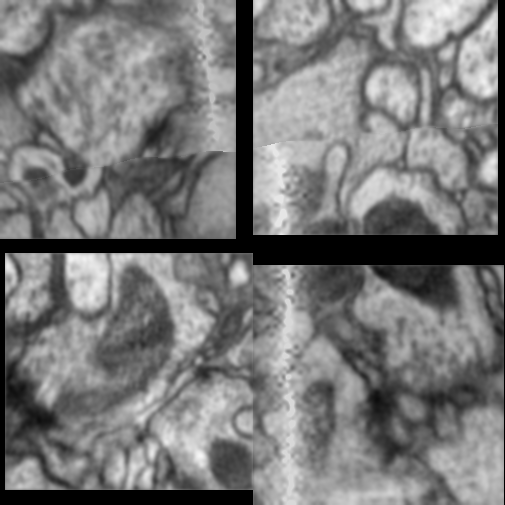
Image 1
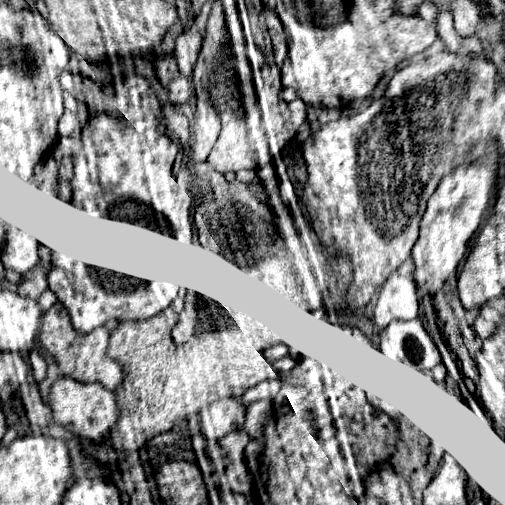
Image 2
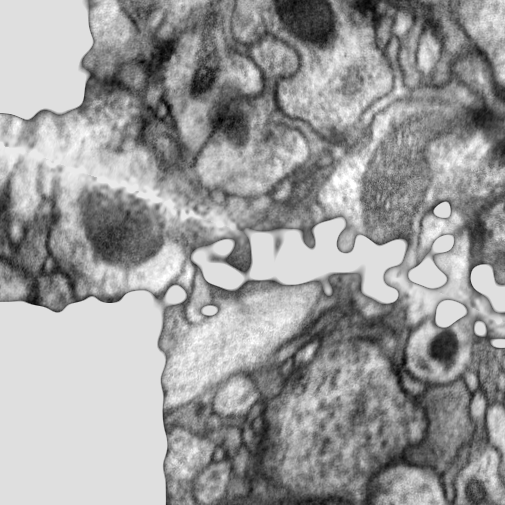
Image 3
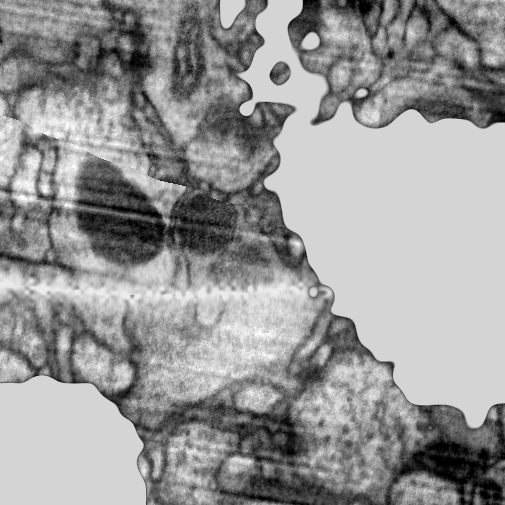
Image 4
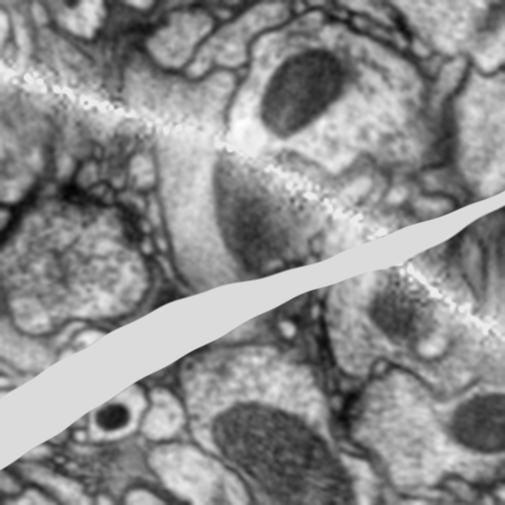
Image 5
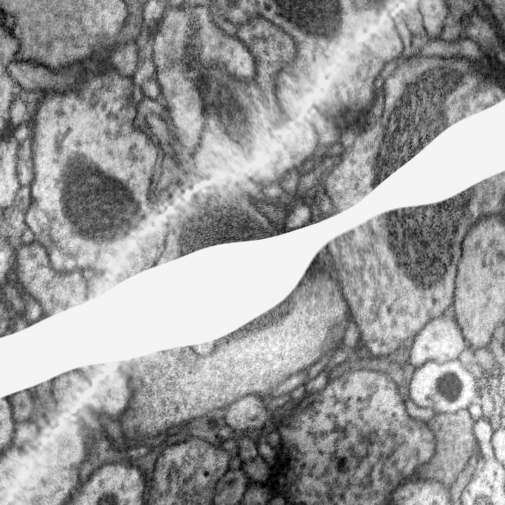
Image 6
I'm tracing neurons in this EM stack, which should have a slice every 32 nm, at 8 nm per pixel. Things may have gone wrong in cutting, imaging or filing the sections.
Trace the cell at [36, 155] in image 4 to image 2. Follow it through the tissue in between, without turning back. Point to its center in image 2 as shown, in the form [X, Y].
[21, 254]

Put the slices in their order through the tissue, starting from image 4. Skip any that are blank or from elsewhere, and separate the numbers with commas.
4, 1, 3, 6, 5, 2

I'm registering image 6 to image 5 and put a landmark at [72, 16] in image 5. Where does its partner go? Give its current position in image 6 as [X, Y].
[126, 496]

